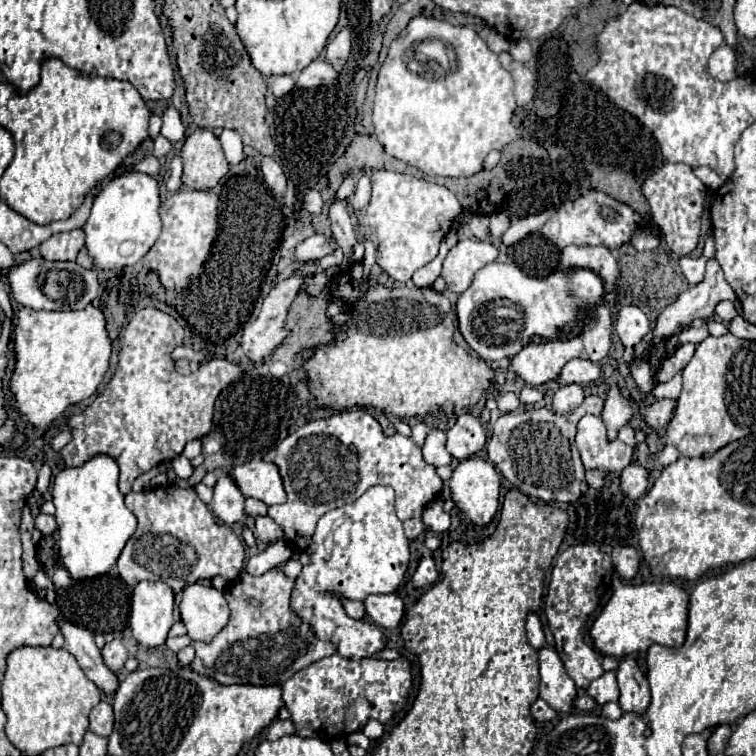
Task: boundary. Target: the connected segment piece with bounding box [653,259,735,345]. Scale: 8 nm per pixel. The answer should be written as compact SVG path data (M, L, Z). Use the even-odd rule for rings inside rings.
M715 259L707 261L707 271L705 271L705 279L699 285L693 285L691 289L687 289L685 293L681 293L677 297L675 303L667 305L665 311L659 315L657 325L653 329L653 345L659 345L661 341L667 341L669 337L673 337L679 331L687 331L689 323L695 319L709 319L715 315L715 307L719 301L735 301L735 291L731 289L731 285L725 281L723 277L723 269L719 269L719 263Z

